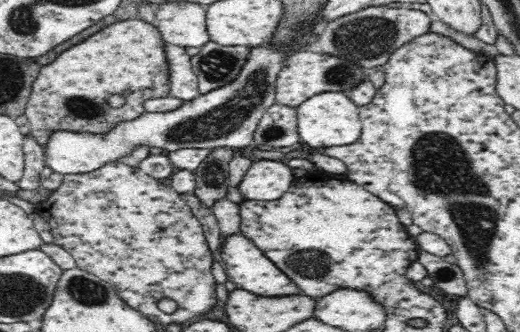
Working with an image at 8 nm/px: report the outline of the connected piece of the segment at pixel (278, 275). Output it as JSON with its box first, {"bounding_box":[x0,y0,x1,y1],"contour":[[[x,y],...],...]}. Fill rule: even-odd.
{"bounding_box":[221,233,301,297],"contour":[[[238,233],[238,235],[226,239],[227,242],[221,253],[222,261],[224,261],[223,270],[228,277],[227,279],[236,284],[236,288],[259,297],[292,297],[292,295],[301,294],[300,289],[293,281],[242,234]]]}

